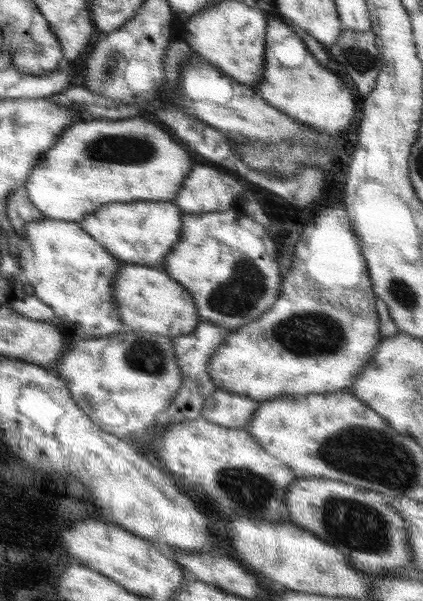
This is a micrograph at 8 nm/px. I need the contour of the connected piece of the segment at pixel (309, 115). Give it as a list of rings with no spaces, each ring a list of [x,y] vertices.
[[[272,17],[267,22],[266,45],[264,45],[266,46],[264,53],[267,55],[263,62],[263,79],[258,86],[253,87],[254,91],[258,92],[268,104],[276,107],[276,109],[321,132],[332,135],[352,125],[352,121],[356,117],[356,101],[358,100],[355,98],[356,91],[350,89],[329,68],[320,64],[308,51],[308,48],[306,48],[302,65],[298,65],[298,67],[286,67],[278,59],[271,58],[272,49],[270,47],[274,43],[288,39],[288,37],[296,37],[298,29],[290,26],[282,18]]]

